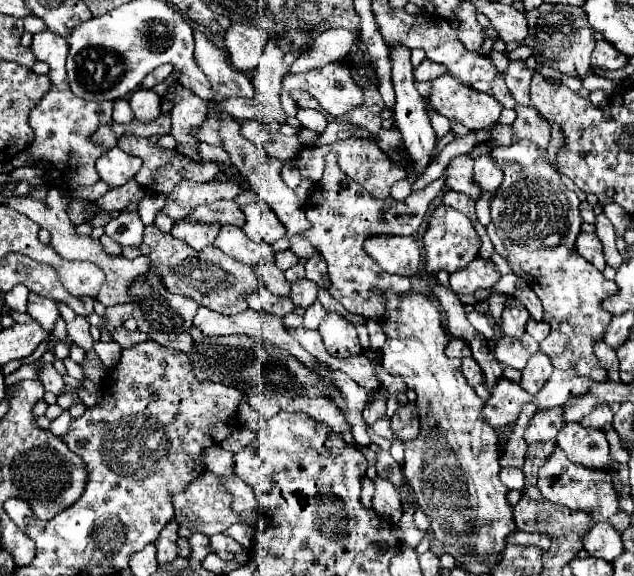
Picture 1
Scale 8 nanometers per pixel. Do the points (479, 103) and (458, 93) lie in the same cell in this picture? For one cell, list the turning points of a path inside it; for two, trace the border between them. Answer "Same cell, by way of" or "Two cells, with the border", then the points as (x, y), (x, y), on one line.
Same cell, by way of (464, 108)

